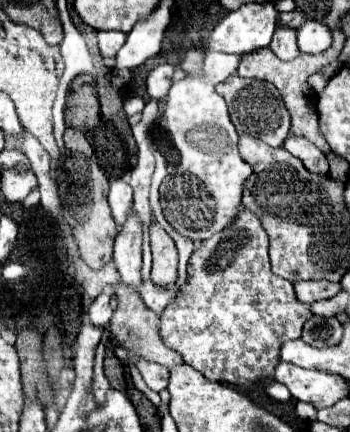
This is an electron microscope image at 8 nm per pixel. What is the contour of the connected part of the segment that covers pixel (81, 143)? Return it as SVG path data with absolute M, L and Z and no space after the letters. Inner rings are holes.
M67 128L67 130L65 130L65 146L67 146L67 150L83 152L83 154L87 154L87 156L93 154L93 148L91 148L91 144L87 142L85 134L83 134L81 130L77 130L77 128Z

